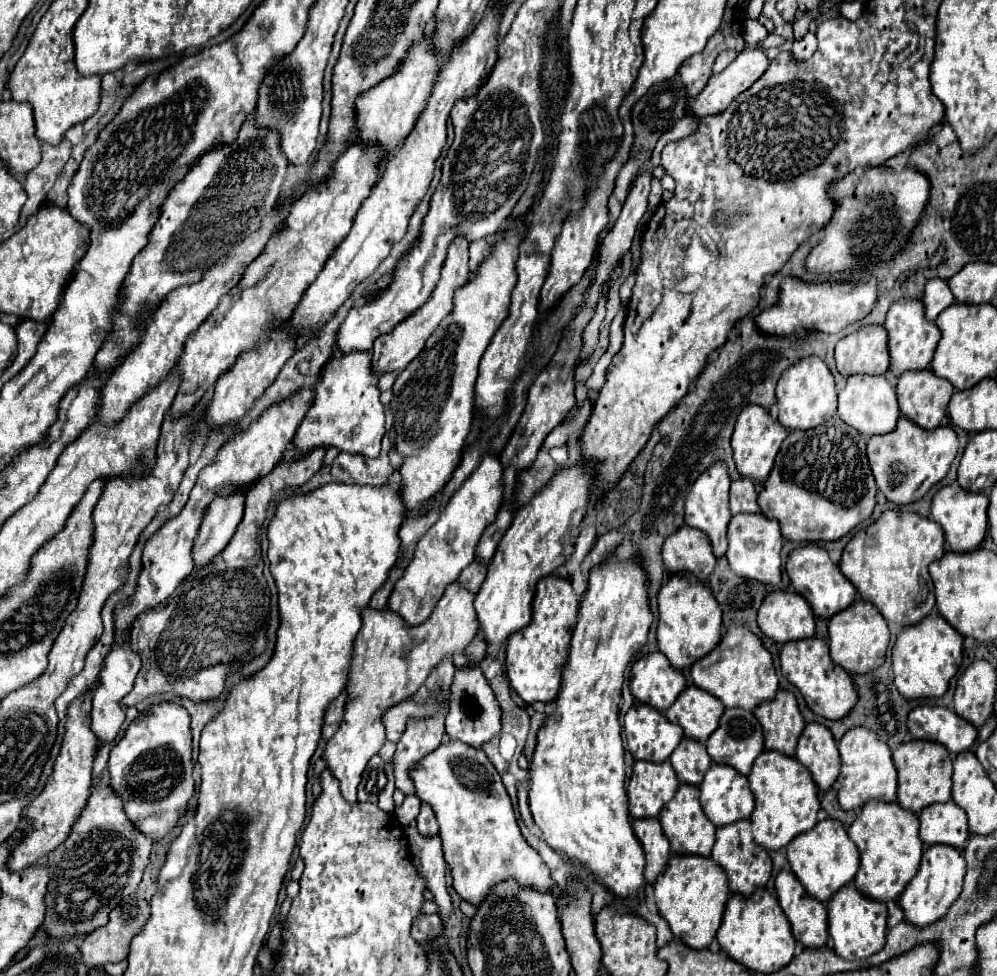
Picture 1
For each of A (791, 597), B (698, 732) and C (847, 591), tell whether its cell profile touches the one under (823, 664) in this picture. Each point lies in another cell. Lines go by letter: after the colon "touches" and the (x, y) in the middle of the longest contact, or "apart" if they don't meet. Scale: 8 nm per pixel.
A: touches (797, 639)
B: apart
C: apart

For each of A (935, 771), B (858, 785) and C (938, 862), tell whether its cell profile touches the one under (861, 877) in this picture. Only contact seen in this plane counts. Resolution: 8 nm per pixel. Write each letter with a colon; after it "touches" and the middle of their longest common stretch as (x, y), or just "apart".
A: touches (906, 808)
B: touches (876, 799)
C: touches (915, 875)

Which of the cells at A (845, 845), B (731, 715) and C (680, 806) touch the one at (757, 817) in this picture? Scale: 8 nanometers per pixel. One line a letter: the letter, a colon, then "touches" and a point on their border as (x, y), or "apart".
A: touches (802, 833)
B: touches (753, 761)
C: apart

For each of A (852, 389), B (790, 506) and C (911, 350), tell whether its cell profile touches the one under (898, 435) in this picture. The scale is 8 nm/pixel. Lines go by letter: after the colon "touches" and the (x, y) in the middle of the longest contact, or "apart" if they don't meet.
A: touches (889, 431)
B: touches (870, 468)
C: apart

